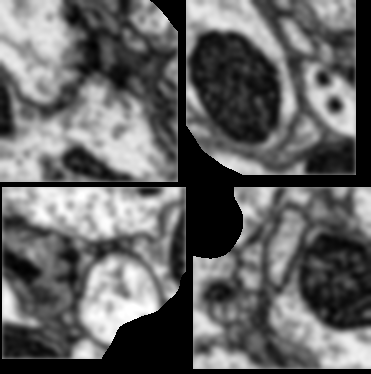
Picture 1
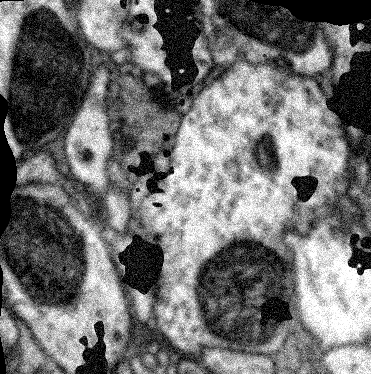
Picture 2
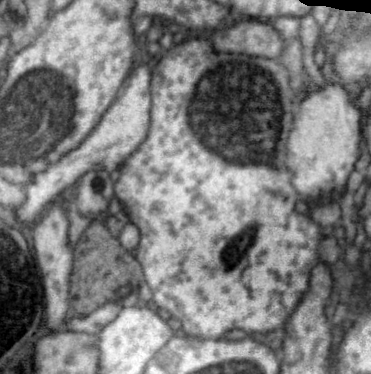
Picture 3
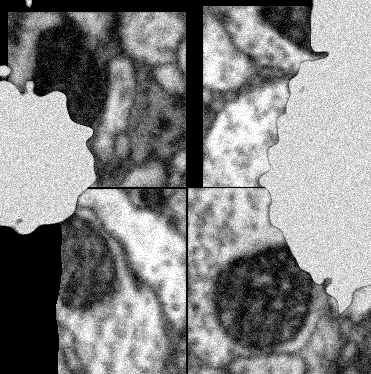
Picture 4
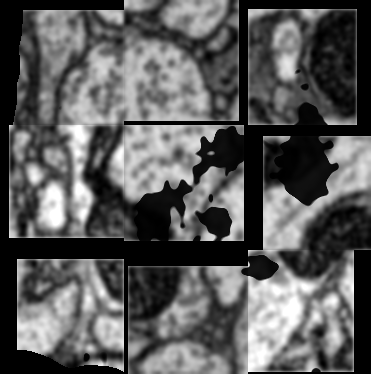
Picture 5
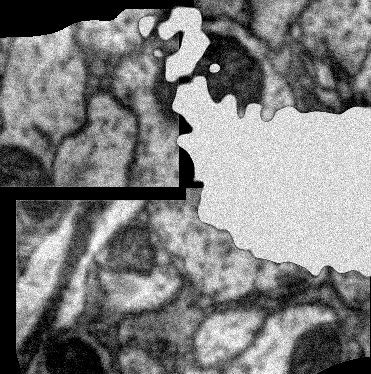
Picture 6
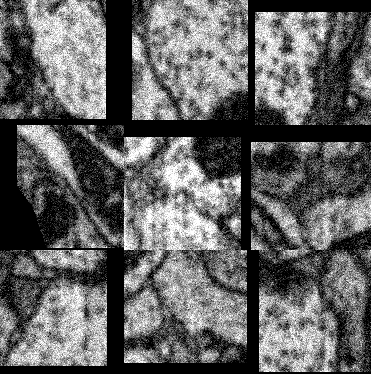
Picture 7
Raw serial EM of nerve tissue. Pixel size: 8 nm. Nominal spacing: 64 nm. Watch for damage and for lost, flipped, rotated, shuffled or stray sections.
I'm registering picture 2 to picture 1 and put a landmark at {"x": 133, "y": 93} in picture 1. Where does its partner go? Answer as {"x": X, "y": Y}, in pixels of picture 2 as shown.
{"x": 349, "y": 154}

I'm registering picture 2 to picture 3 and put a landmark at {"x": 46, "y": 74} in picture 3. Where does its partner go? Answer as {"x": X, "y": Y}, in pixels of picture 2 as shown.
{"x": 53, "y": 301}

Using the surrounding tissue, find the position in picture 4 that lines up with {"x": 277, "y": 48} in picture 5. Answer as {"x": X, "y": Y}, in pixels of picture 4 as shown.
{"x": 130, "y": 83}

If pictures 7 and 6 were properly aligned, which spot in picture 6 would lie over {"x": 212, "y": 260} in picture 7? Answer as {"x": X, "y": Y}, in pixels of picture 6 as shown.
{"x": 304, "y": 25}

